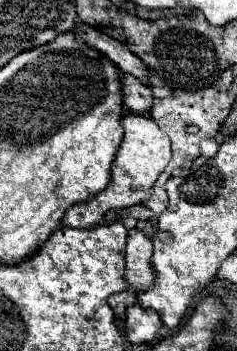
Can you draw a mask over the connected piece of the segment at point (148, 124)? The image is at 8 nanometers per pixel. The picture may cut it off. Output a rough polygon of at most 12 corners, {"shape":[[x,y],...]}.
{"shape":[[122,114],[112,178],[72,206],[66,226],[92,228],[108,210],[144,202],[170,162],[150,116]]}

